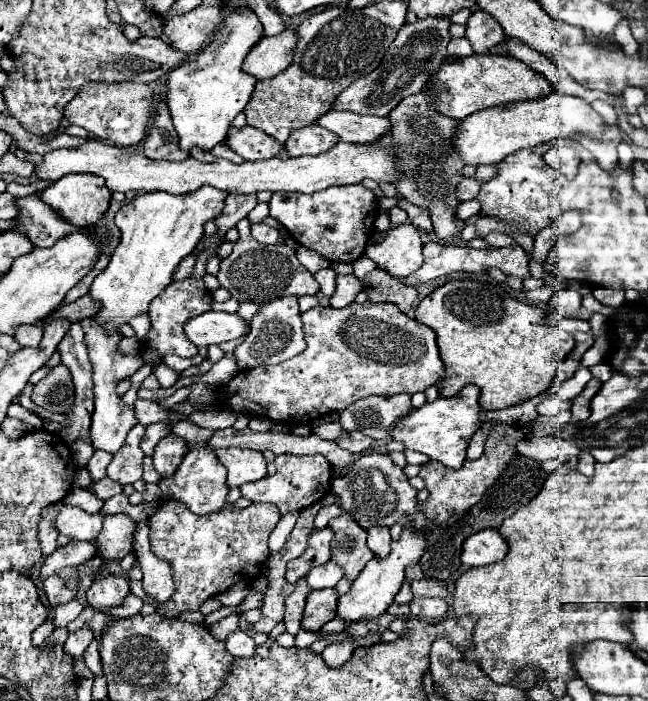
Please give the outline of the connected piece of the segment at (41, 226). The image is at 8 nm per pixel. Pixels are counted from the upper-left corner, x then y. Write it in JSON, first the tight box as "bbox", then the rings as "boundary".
{"bbox":[9,192,81,248],"boundary":[[[37,192],[17,198],[15,204],[19,214],[9,230],[25,234],[35,248],[51,248],[57,240],[81,230],[71,222],[63,220],[49,204],[39,198]]]}

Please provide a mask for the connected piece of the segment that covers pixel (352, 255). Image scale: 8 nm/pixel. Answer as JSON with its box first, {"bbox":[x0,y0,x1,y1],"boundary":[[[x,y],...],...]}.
{"bbox":[269,184,377,262],"boundary":[[[363,184],[329,186],[315,194],[273,194],[269,200],[269,216],[283,224],[295,242],[329,262],[355,262],[363,256],[371,240],[377,200],[373,190]]]}

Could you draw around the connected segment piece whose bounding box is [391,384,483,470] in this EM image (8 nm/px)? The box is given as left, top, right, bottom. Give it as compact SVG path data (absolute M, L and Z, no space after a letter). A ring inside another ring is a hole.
M469 384L465 386L457 396L453 398L437 398L431 404L423 404L417 410L411 410L411 414L403 416L401 422L395 424L395 430L391 432L393 440L399 440L405 444L405 448L427 454L431 460L437 460L449 468L459 470L467 458L467 446L473 434L479 430L483 418L483 408L479 406L479 388Z

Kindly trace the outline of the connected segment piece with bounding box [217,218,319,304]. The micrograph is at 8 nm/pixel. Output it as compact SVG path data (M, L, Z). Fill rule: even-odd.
M243 218L237 224L239 240L235 242L233 252L225 260L221 260L221 270L217 274L221 286L227 288L237 302L267 304L271 298L279 298L279 296L305 296L305 294L311 296L319 292L317 280L311 276L311 272L307 272L299 264L295 250L291 246L287 244L263 246L251 238L249 228L251 228L251 222L247 218ZM279 266L281 266L281 272L277 272Z

